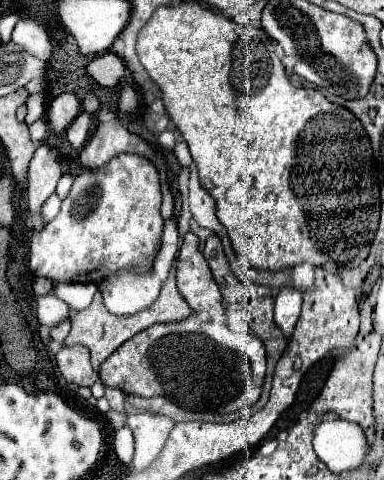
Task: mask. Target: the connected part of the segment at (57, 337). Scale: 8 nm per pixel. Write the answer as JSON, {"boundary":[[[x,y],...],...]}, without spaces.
{"boundary":[[[62,320],[60,324],[56,324],[56,326],[52,328],[52,340],[58,342],[58,344],[64,344],[68,332],[70,332],[70,320]]]}

